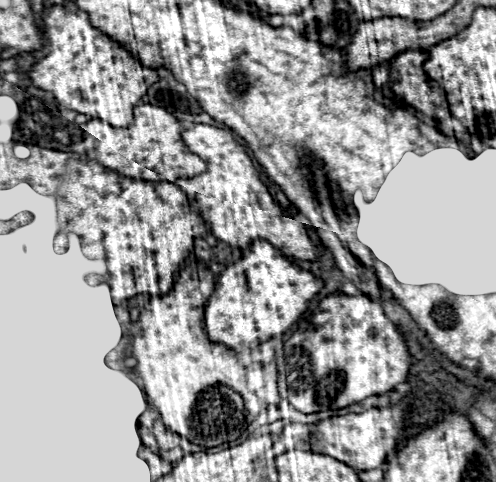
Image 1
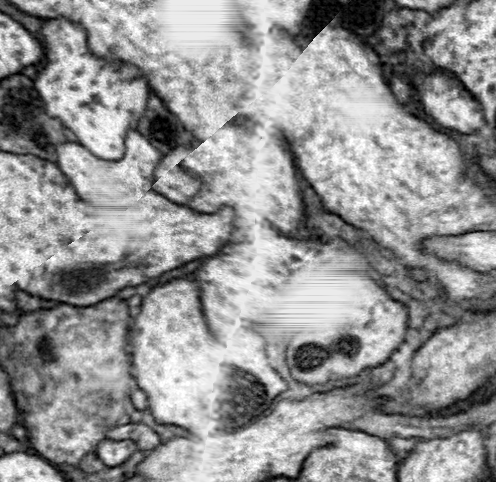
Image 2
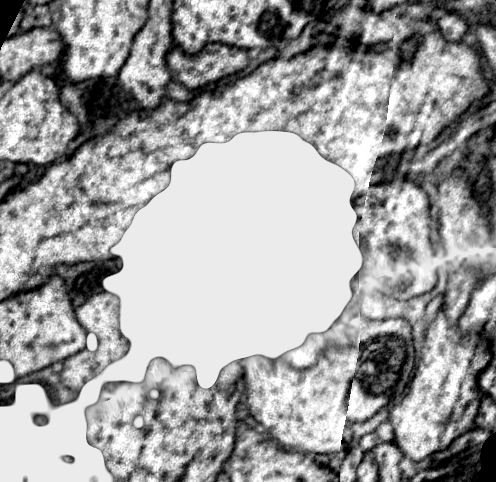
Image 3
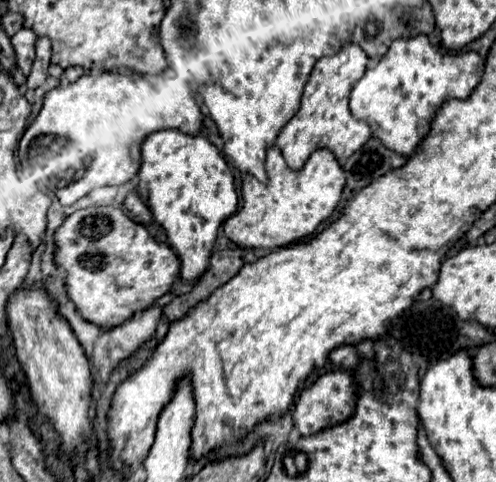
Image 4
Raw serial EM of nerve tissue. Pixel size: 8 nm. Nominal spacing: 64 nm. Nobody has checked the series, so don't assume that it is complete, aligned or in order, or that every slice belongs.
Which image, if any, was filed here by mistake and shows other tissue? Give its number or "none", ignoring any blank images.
none

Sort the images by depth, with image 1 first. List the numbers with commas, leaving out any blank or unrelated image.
1, 3, 4, 2

